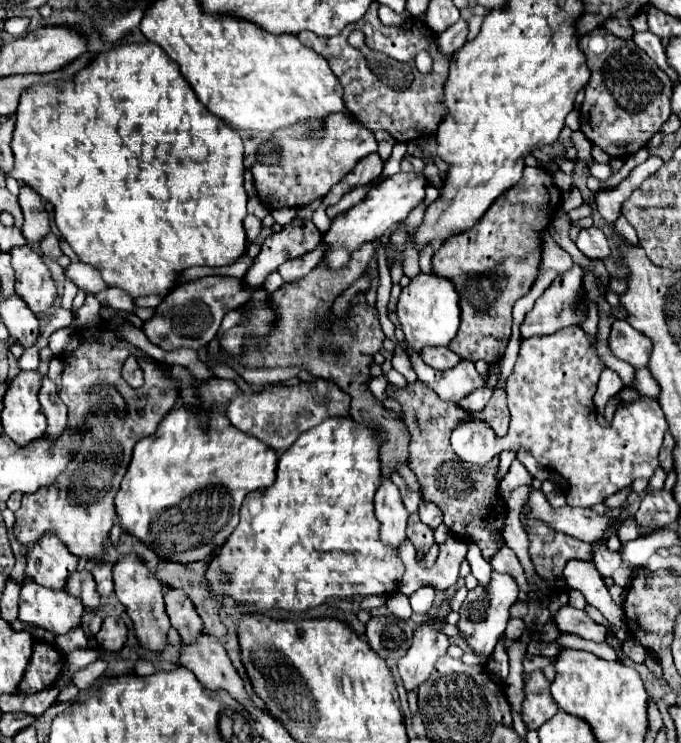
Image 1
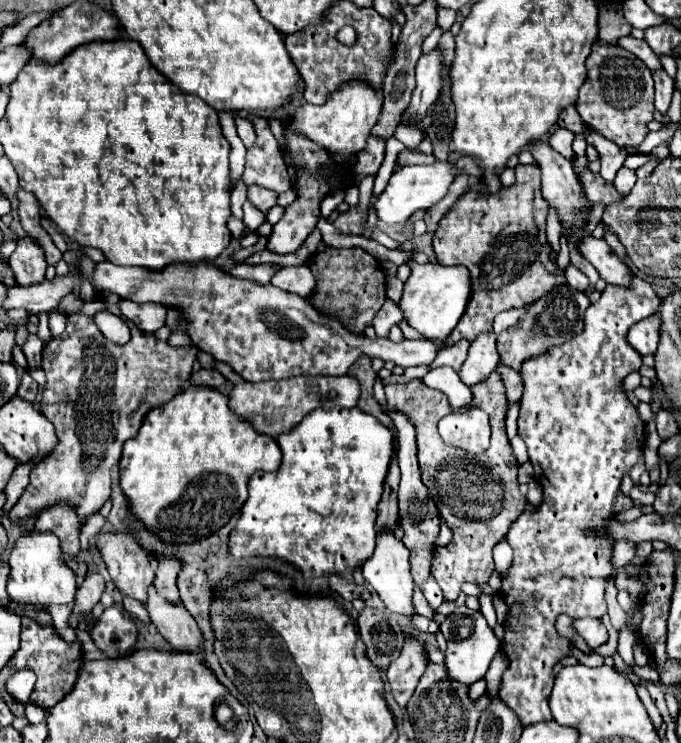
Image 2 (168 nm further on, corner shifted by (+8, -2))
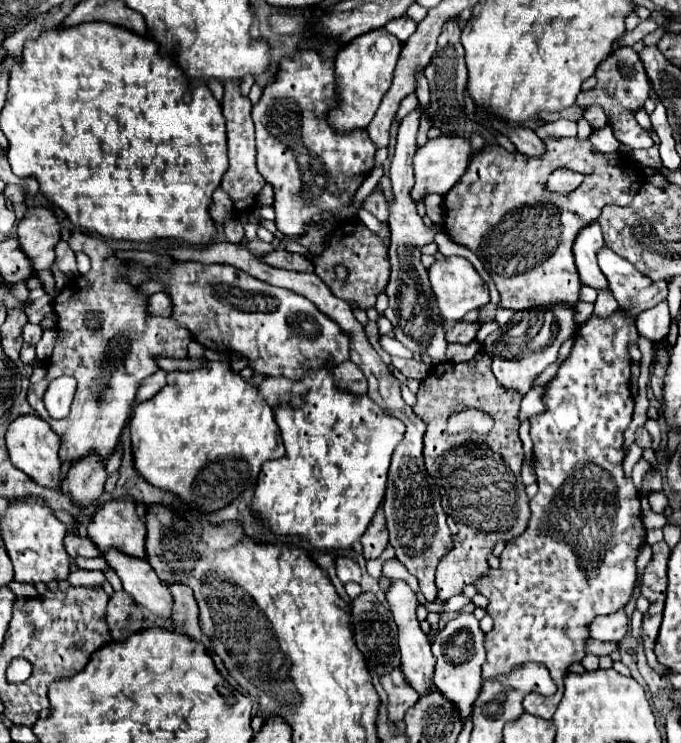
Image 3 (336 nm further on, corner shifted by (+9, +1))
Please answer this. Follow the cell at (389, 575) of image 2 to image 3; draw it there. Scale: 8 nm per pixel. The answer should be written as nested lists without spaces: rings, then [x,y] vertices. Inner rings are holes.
[[[391,578],[389,580],[389,586],[385,590],[385,600],[389,604],[389,610],[393,614],[393,620],[395,624],[399,626],[399,652],[401,652],[401,668],[403,668],[403,674],[407,674],[407,680],[409,684],[419,692],[419,694],[425,694],[429,690],[429,686],[433,684],[431,678],[433,678],[433,668],[435,668],[435,656],[431,652],[431,642],[429,642],[429,636],[421,630],[419,626],[419,620],[417,620],[417,596],[415,592],[409,588],[407,582],[403,580],[395,580]]]

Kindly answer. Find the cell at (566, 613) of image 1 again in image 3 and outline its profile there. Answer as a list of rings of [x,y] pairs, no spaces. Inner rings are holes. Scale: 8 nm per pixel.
[[[625,612],[597,616],[589,626],[589,636],[601,642],[619,642],[627,634],[627,622]]]

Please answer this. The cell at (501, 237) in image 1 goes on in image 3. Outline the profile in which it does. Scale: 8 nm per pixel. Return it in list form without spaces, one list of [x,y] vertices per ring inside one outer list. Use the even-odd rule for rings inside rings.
[[[557,138],[557,140],[545,140],[547,156],[541,158],[527,158],[523,154],[511,154],[501,146],[489,146],[483,152],[477,152],[463,178],[455,188],[451,188],[445,196],[445,232],[449,238],[469,250],[475,252],[475,256],[483,262],[485,270],[493,278],[501,302],[497,306],[485,306],[479,308],[479,320],[477,324],[493,322],[497,308],[533,308],[539,304],[551,304],[551,302],[569,302],[577,304],[581,280],[571,256],[571,240],[575,240],[575,232],[583,228],[583,224],[589,224],[591,220],[599,218],[599,212],[605,204],[617,204],[627,206],[633,198],[633,192],[643,184],[643,174],[635,172],[629,160],[621,160],[619,152],[601,154],[597,152],[589,140],[579,138]],[[555,168],[573,168],[575,172],[583,174],[583,184],[565,198],[559,196],[545,196],[543,182]]]

